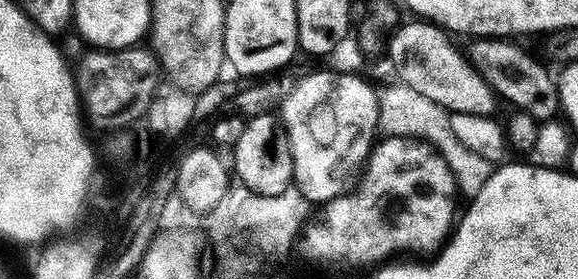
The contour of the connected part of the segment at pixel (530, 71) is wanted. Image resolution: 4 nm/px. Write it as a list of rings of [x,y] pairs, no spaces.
[[[475,38],[465,53],[491,89],[500,99],[515,105],[516,111],[527,114],[539,124],[552,121],[560,113],[559,87],[553,74],[550,74],[537,59],[526,54],[516,43],[502,38]]]

